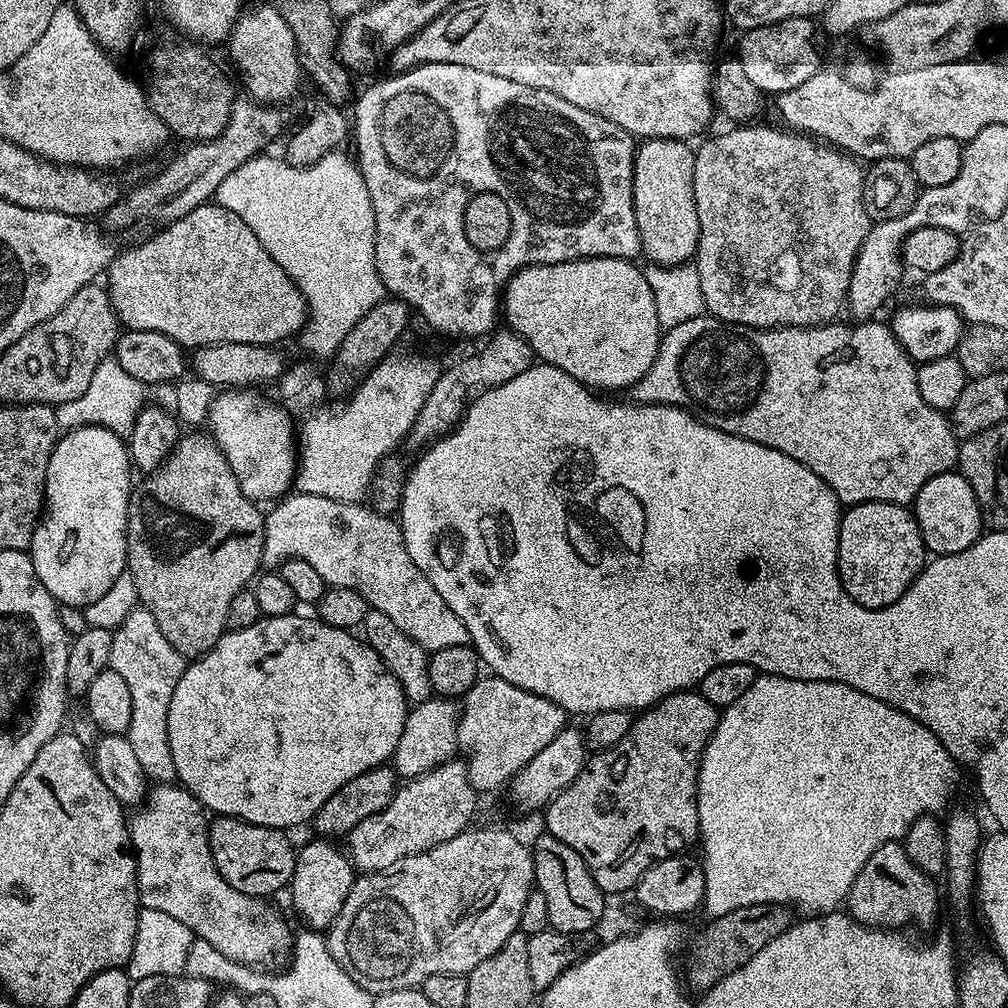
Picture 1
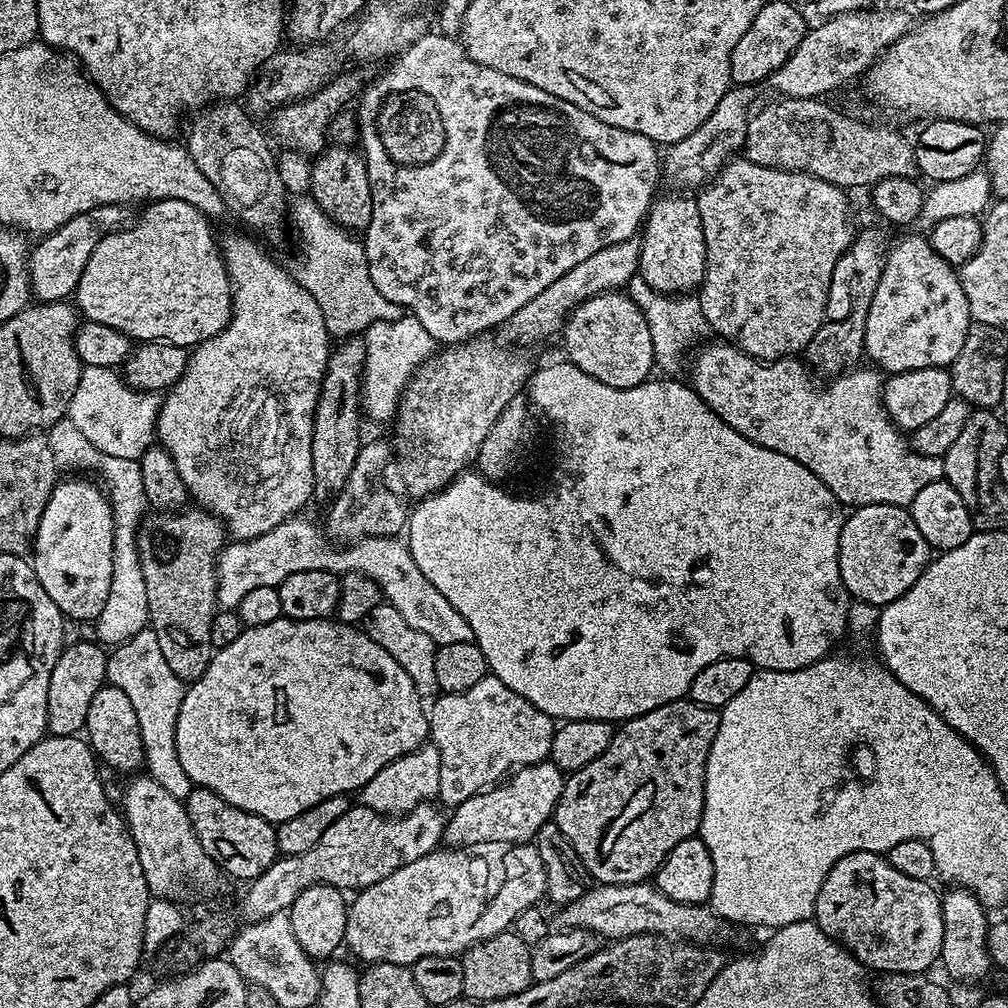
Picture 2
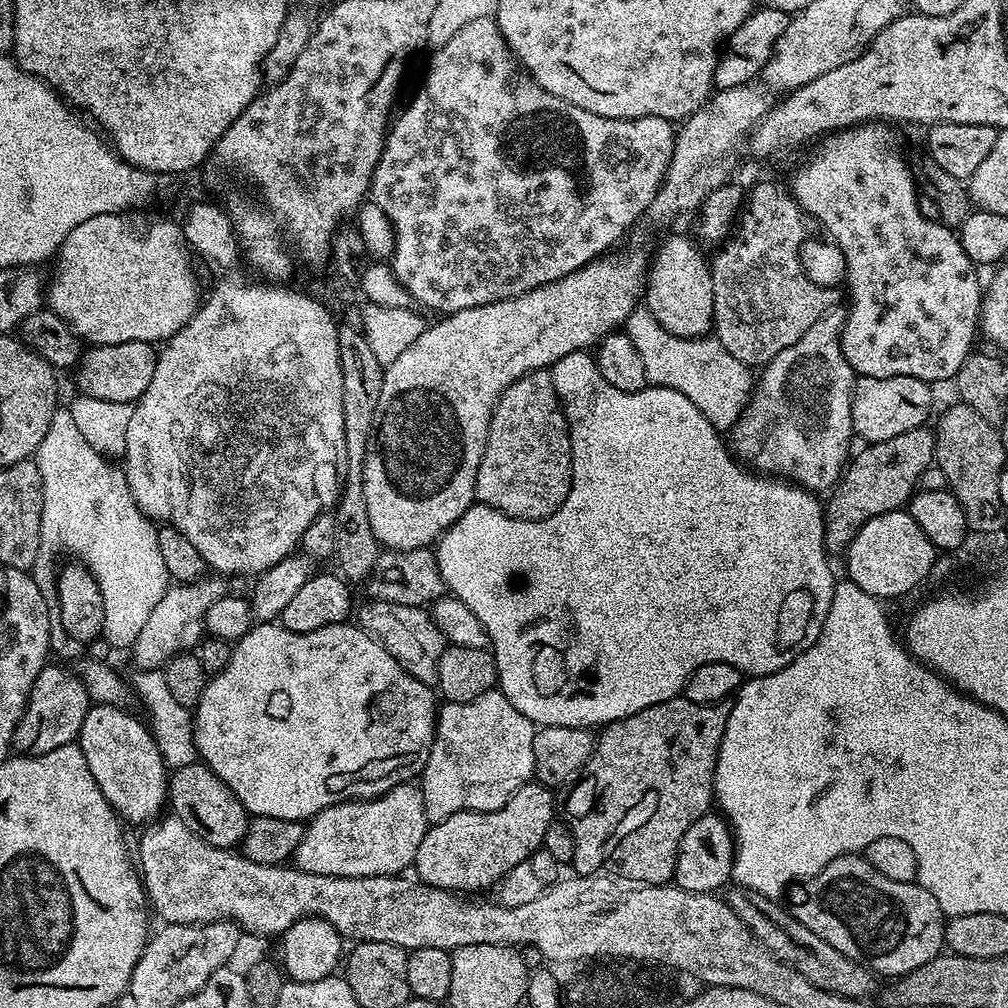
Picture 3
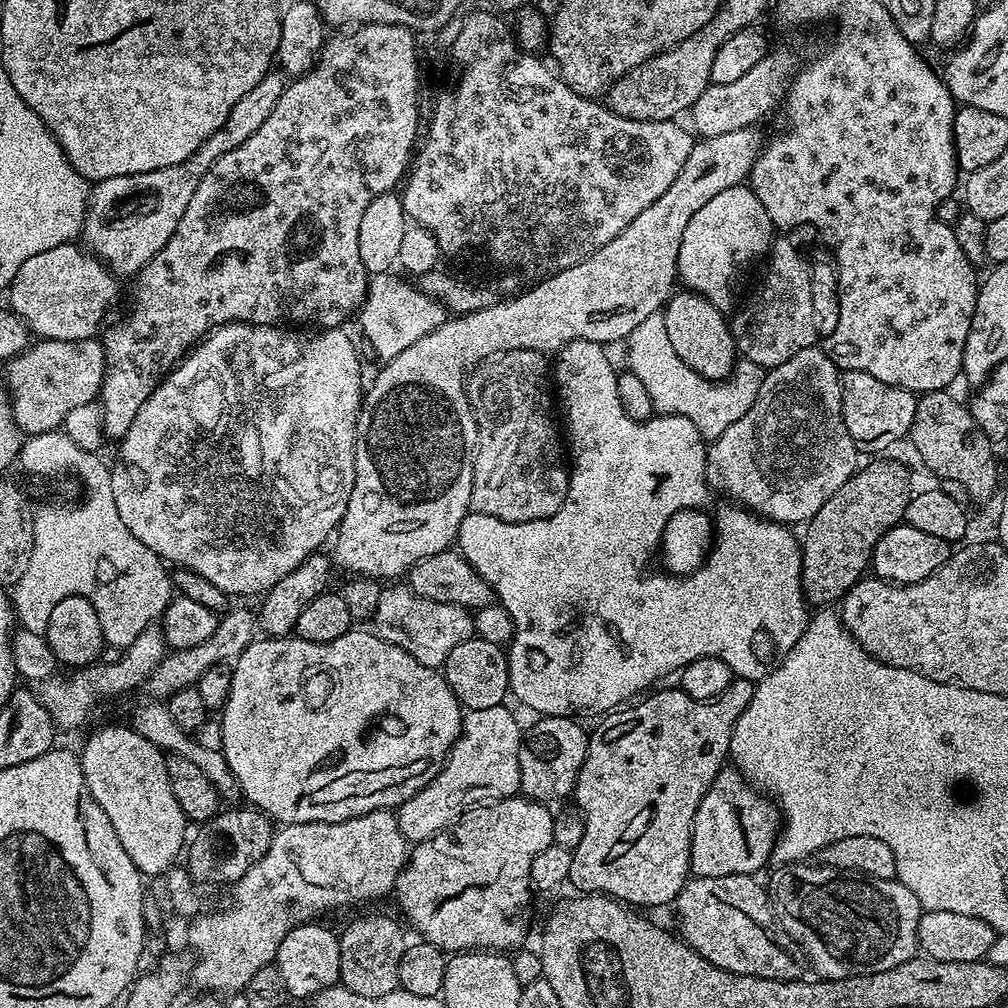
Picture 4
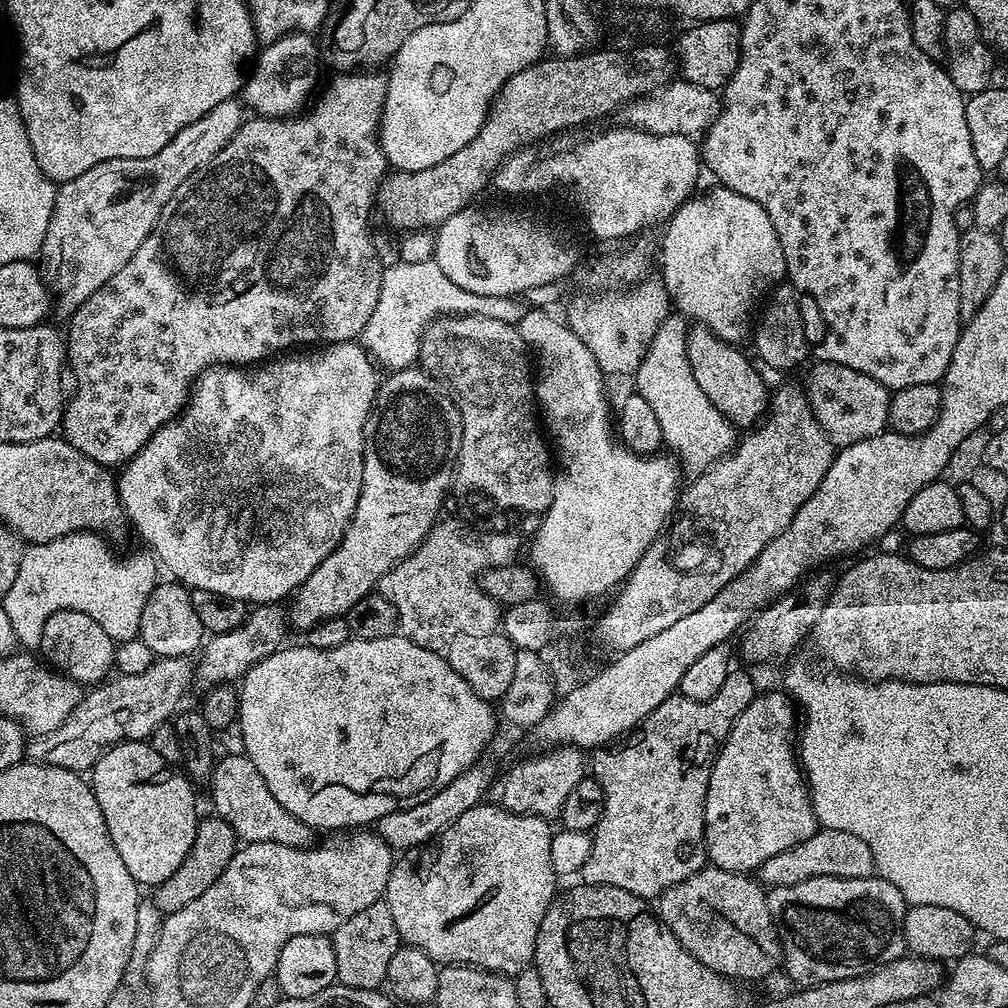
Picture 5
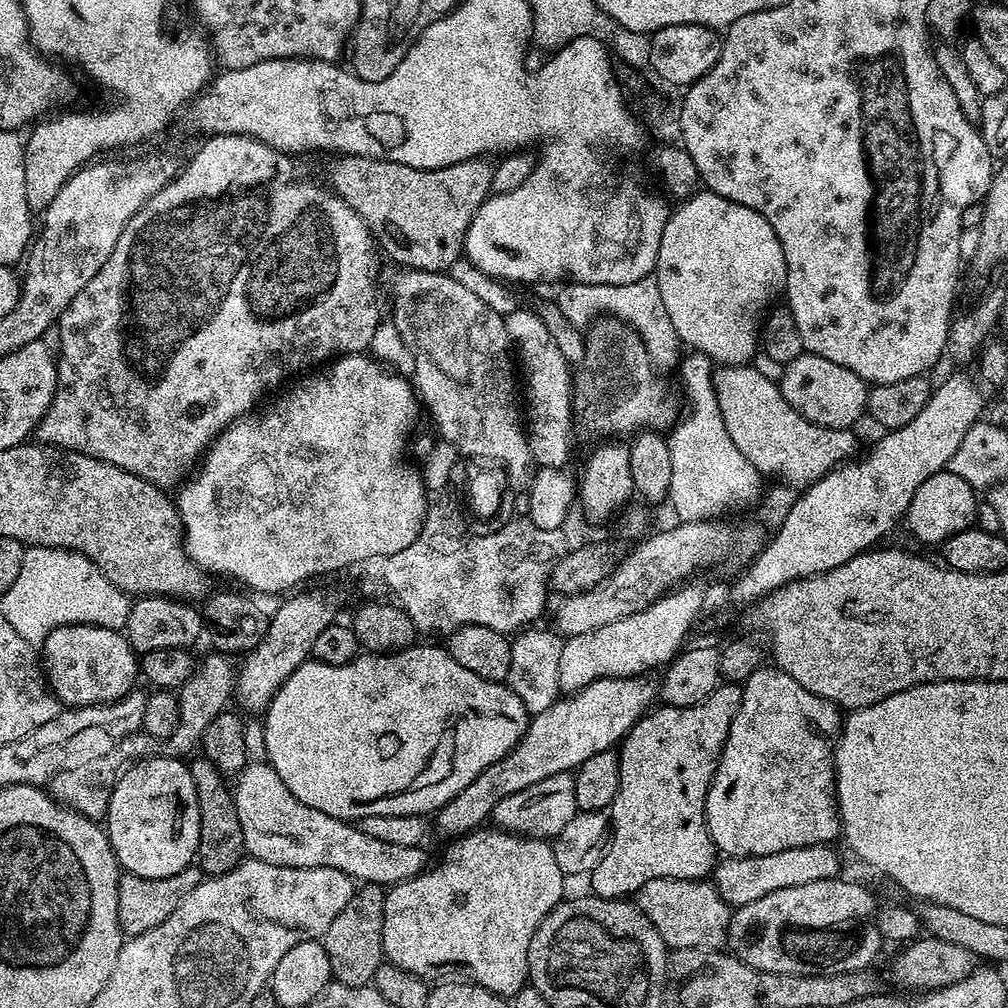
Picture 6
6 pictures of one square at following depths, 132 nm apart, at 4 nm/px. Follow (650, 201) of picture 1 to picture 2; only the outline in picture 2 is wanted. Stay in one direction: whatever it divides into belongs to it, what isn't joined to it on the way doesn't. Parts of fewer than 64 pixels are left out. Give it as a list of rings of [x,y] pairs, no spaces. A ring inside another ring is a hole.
[[[688,194],[653,199],[642,225],[638,275],[654,290],[688,294],[699,289],[706,270],[706,238],[695,199]]]

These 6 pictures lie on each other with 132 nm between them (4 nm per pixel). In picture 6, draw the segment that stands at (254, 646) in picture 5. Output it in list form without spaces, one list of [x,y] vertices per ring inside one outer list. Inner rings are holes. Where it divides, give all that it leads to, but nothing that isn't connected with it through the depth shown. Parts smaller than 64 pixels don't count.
[[[213,651],[204,661],[197,663],[192,668],[189,677],[178,689],[180,709],[178,710],[178,726],[174,734],[165,740],[159,740],[147,734],[127,736],[116,743],[116,748],[102,758],[94,758],[91,762],[77,762],[70,770],[57,776],[50,785],[50,792],[61,804],[81,812],[89,820],[103,821],[108,815],[108,803],[112,788],[116,784],[116,777],[123,772],[129,764],[145,759],[150,756],[175,756],[177,758],[187,757],[187,752],[192,747],[203,741],[206,730],[214,718],[218,718],[220,712],[229,707],[236,688],[237,665],[232,665],[231,655]]]

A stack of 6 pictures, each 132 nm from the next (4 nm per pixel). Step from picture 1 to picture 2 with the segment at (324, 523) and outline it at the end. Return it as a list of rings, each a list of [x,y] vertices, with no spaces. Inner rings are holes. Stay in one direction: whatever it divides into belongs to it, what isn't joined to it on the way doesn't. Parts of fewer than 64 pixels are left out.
[[[297,514],[290,520],[283,520],[274,530],[262,534],[253,540],[232,542],[219,553],[216,566],[216,602],[221,609],[239,609],[242,598],[250,594],[250,590],[258,590],[258,586],[279,588],[281,582],[290,578],[290,574],[298,574],[302,570],[326,570],[343,574],[345,572],[361,572],[369,576],[378,585],[383,599],[392,604],[414,626],[414,630],[422,630],[422,634],[430,634],[436,645],[450,642],[473,642],[474,630],[470,630],[470,622],[442,598],[442,593],[434,587],[434,582],[418,570],[418,562],[410,554],[407,543],[395,536],[366,537],[356,543],[345,543],[343,546],[331,548],[327,542],[329,537],[320,533],[316,524],[303,520]]]

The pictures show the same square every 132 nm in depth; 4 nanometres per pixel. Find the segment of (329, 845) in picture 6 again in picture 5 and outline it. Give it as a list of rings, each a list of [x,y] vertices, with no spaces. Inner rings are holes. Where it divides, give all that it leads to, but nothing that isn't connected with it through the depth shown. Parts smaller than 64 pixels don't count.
[[[221,755],[212,772],[211,788],[215,815],[225,820],[244,844],[278,842],[295,848],[307,848],[313,843],[313,829],[294,818],[294,814],[290,814],[290,810],[286,810],[274,794],[270,794],[270,786],[266,786],[262,774],[258,774],[258,766],[254,766],[247,756]]]

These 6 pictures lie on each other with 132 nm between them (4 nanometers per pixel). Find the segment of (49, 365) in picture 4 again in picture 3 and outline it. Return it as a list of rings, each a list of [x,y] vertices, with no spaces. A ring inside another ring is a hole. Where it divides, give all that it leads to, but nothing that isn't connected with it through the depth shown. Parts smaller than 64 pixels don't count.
[[[146,342],[97,344],[81,355],[74,372],[76,384],[80,387],[79,391],[90,398],[131,405],[142,394],[146,394],[146,386],[150,386],[154,378],[157,355],[157,349]]]

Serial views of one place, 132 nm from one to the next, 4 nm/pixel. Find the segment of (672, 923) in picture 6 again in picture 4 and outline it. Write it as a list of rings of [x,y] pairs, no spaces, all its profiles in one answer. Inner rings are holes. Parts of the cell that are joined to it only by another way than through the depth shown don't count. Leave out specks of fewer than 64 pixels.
[[[692,876],[676,895],[674,909],[680,919],[679,933],[684,943],[689,944],[706,962],[739,976],[774,978],[775,980],[798,980],[805,975],[806,957],[798,945],[792,943],[790,934],[780,925],[772,907],[772,898],[763,883],[751,876],[719,876],[706,878]]]

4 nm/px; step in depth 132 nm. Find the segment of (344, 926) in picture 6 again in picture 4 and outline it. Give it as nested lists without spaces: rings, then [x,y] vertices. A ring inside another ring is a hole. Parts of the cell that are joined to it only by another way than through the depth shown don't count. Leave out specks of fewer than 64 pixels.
[[[360,916],[346,925],[340,938],[340,983],[354,990],[354,994],[362,994],[366,998],[382,998],[382,994],[390,994],[400,987],[398,966],[402,966],[402,954],[406,947],[404,932],[400,929],[399,919],[391,920],[388,916]]]

